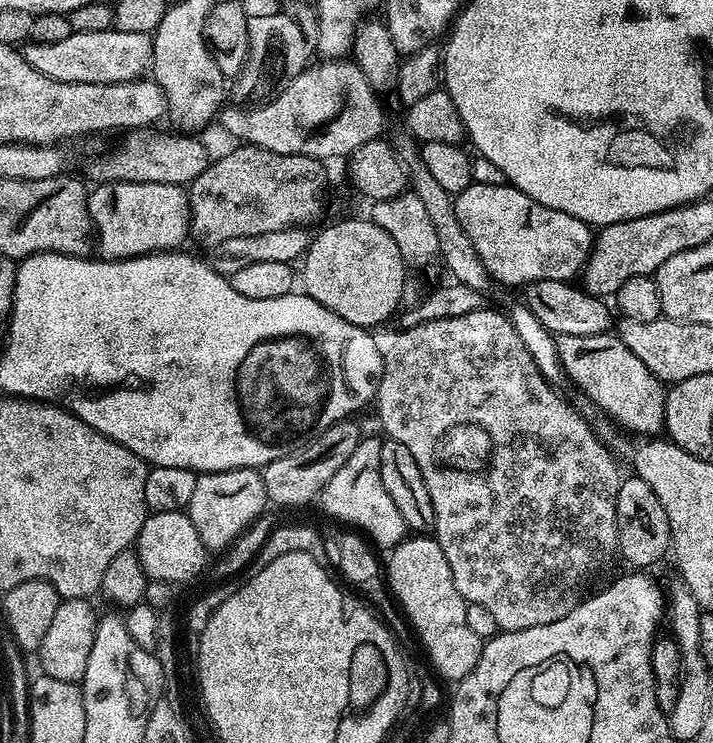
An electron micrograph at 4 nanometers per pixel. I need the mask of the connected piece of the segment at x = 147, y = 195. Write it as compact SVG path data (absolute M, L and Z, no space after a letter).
M100 182L97 185L96 189L93 187L88 193L88 209L94 229L94 240L103 259L132 260L136 256L170 252L179 249L184 239L189 239L188 194L181 185L162 182Z

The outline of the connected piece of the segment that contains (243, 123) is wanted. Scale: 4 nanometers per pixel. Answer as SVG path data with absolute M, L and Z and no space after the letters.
M332 58L320 63L324 64L318 65L317 68L305 68L267 104L225 107L219 113L218 124L236 139L233 141L253 144L255 148L265 148L274 154L309 156L321 162L329 162L328 160L334 159L335 156L351 156L354 150L358 150L358 146L377 139L383 133L380 131L384 128L384 116L376 102L378 98L355 62Z

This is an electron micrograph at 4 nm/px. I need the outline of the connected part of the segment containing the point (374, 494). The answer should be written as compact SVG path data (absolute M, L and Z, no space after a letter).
M361 439L360 444L354 446L354 454L342 462L338 474L326 482L318 500L319 503L324 503L324 508L333 516L333 521L359 530L377 549L391 550L405 540L406 529L402 514L398 514L398 506L394 506L390 494L386 494L386 486L382 486L381 462L381 441Z

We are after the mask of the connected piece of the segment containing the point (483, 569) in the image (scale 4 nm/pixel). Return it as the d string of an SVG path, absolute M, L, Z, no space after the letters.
M485 306L458 318L442 318L400 330L384 352L384 369L374 408L380 411L383 435L389 440L402 442L402 446L410 450L414 462L418 462L418 470L422 470L422 482L426 482L426 490L430 490L430 502L436 515L434 539L442 546L446 562L450 562L454 586L458 586L468 604L490 610L497 629L517 632L566 618L566 614L570 614L570 610L574 610L585 595L584 587L592 572L598 571L611 558L612 552L614 556L617 551L616 499L622 473L615 458L592 433L591 426L552 389L555 387L540 373L530 350L522 346L522 338L518 338L518 330L514 330L511 319L505 313L503 316L500 312L491 312L490 308Z

